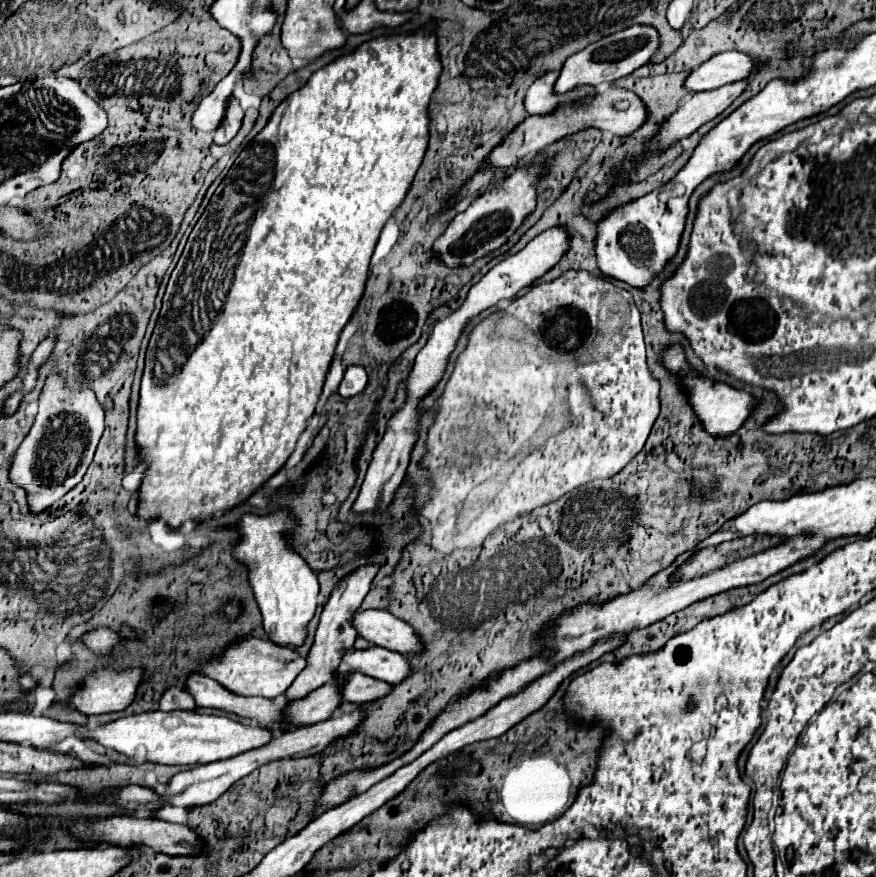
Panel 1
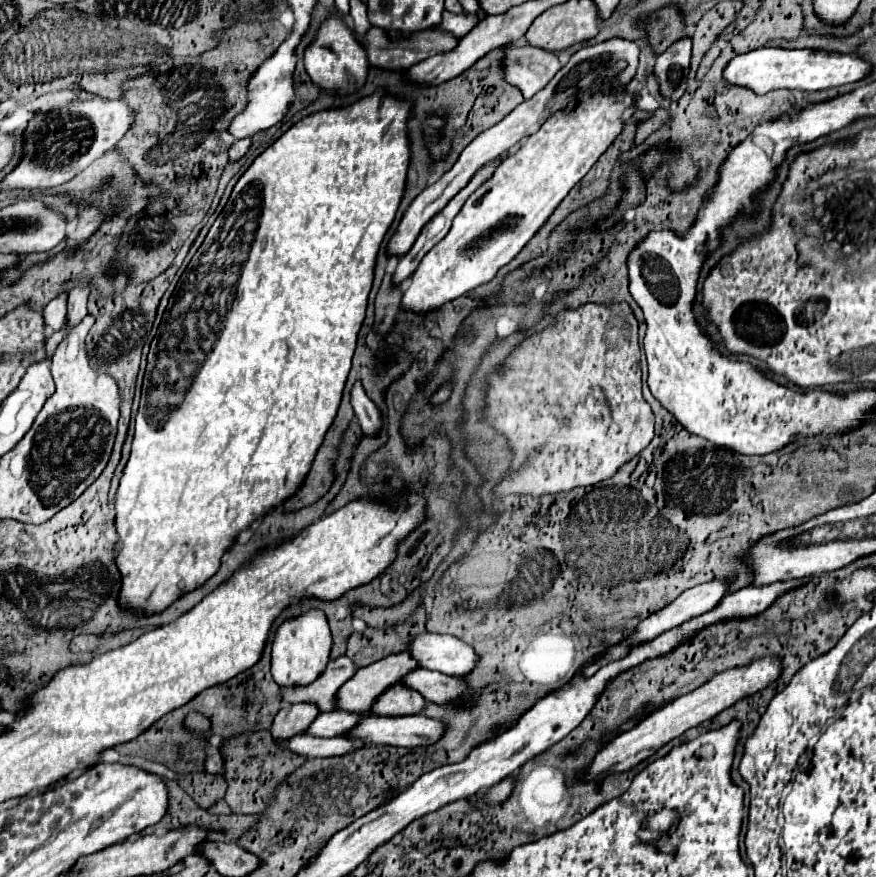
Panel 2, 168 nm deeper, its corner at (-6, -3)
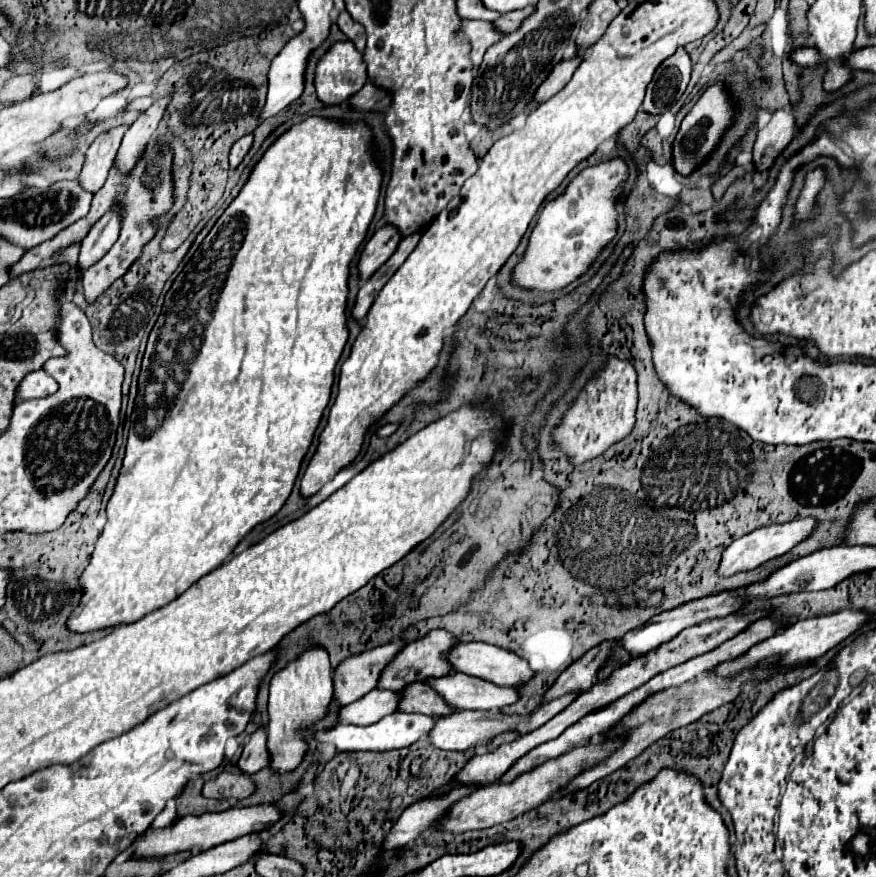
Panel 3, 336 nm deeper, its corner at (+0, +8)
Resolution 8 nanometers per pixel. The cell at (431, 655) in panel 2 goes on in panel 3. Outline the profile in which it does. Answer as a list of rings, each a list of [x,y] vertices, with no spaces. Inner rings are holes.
[[[460,642],[448,658],[452,658],[456,670],[484,678],[496,686],[522,686],[536,674],[524,658],[484,642]]]

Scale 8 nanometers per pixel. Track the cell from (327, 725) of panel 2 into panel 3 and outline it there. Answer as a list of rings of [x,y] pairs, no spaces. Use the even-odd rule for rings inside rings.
[[[372,690],[372,694],[366,694],[360,698],[360,702],[352,702],[348,706],[342,706],[340,720],[344,724],[374,724],[382,720],[384,716],[398,710],[400,694],[392,690]]]

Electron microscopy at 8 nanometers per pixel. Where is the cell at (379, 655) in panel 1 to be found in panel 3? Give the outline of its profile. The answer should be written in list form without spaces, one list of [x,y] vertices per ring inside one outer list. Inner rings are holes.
[[[452,672],[448,678],[432,678],[428,684],[460,710],[500,710],[520,700],[520,692],[514,688],[492,686],[462,672]]]

